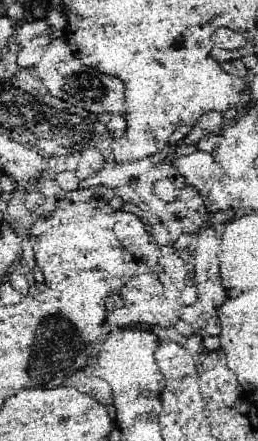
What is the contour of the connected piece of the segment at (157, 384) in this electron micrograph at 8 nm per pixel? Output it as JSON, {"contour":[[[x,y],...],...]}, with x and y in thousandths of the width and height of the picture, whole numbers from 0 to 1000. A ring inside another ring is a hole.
{"contour":[[[500,741],[469,751],[438,751],[415,778],[391,787],[376,805],[368,846],[399,864],[415,864],[438,882],[438,923],[453,932],[453,959],[500,959],[531,941],[609,941],[624,932],[616,887],[632,882],[632,850],[609,837],[601,800],[624,778],[601,755],[562,741]]]}

